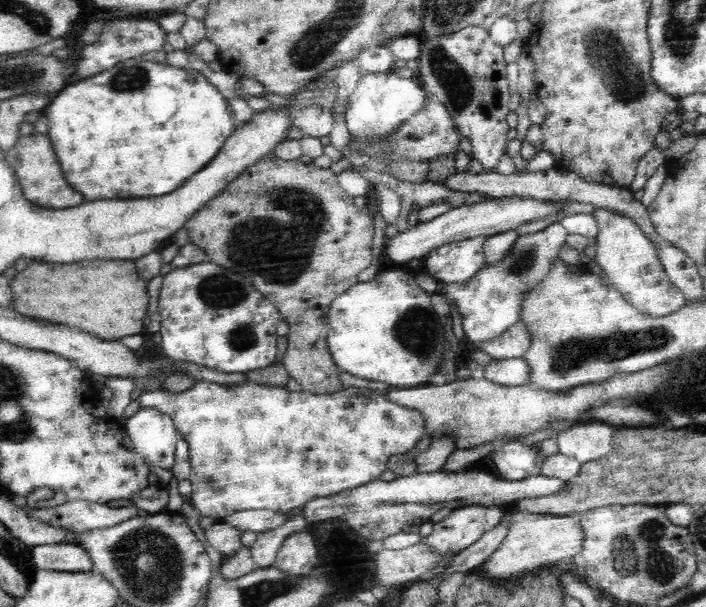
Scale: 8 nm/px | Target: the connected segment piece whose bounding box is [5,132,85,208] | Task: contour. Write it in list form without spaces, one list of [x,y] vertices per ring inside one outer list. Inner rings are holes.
[[[34,132],[32,135],[18,136],[12,148],[5,153],[5,157],[20,181],[24,199],[32,202],[32,205],[42,208],[68,208],[85,202],[84,194],[80,193],[80,190],[70,188],[71,184],[64,176],[58,156],[47,134]]]

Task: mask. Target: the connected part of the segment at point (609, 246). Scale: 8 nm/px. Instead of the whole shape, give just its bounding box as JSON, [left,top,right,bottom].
[595,209,686,316]

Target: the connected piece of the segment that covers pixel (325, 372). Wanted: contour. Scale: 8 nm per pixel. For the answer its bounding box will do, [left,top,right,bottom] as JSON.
[185,149,374,393]

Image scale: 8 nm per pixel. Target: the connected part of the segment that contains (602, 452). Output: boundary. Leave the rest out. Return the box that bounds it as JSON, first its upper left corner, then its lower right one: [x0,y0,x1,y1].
[557,421,615,465]

